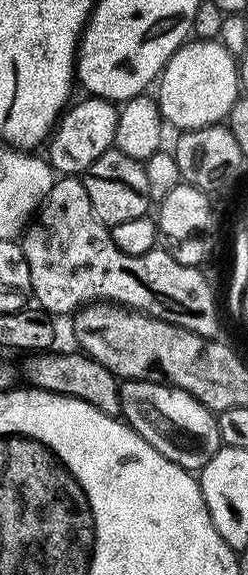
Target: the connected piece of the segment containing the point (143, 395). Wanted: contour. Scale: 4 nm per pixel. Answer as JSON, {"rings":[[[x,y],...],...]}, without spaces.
{"rings":[[[128,379],[120,386],[120,401],[122,402],[121,418],[130,427],[148,441],[168,461],[180,465],[191,473],[201,472],[212,457],[224,446],[218,428],[218,417],[209,407],[204,406],[196,397],[179,387],[154,379]]]}

